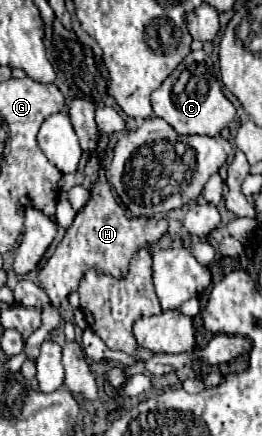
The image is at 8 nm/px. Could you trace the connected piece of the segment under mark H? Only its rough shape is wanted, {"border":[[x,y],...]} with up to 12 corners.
{"border":[[105,177],[37,271],[53,307],[83,273],[115,279],[167,233],[165,219],[129,219]]}

